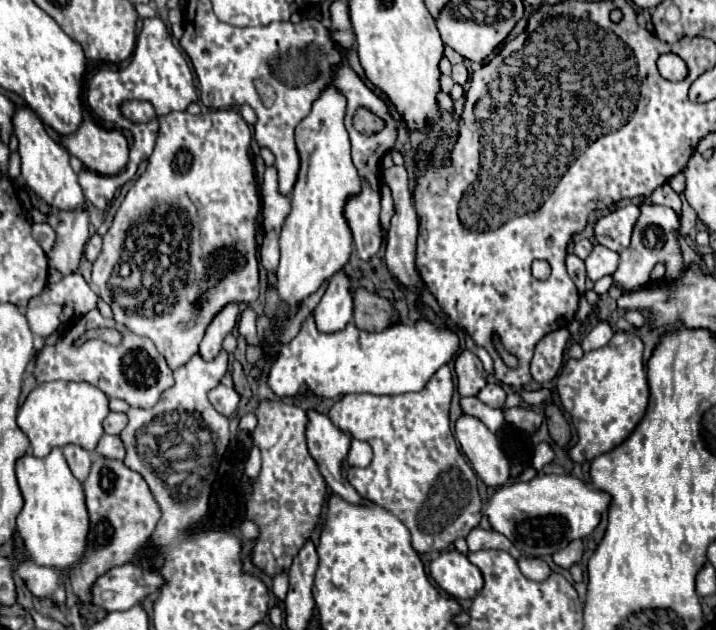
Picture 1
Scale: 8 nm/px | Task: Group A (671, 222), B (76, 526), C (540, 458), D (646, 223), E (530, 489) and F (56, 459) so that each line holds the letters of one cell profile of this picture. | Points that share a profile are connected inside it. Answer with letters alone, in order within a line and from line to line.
A D
B F
C
E

